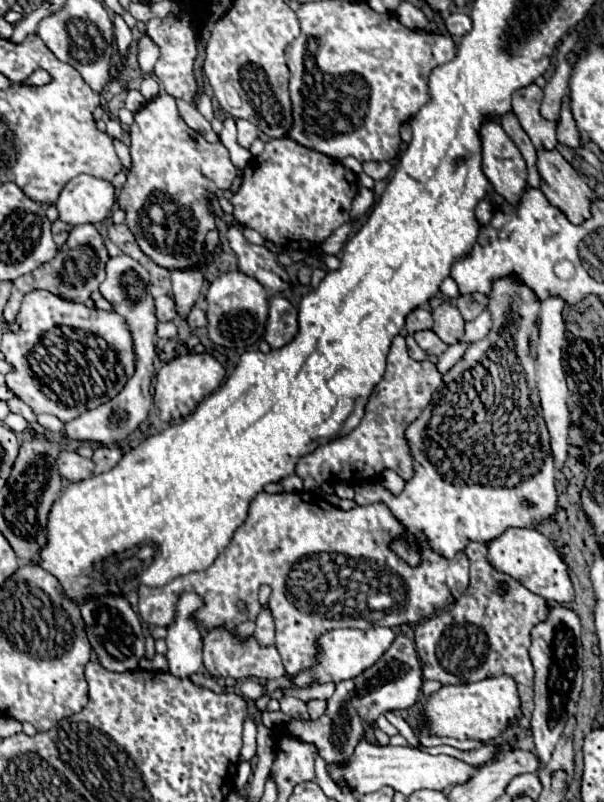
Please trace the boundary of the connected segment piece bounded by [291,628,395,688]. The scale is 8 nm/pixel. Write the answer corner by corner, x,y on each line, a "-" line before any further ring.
351,628
329,630
329,632
321,634
317,640
317,654
315,654
313,666
291,676
291,682
297,688
307,688
307,686
313,686
315,682
317,684
327,684
327,682
337,684
341,680
355,678
363,670
371,668
383,656
383,652
391,646
393,640
395,640
395,632
391,628
369,628
365,632
363,630
351,630

